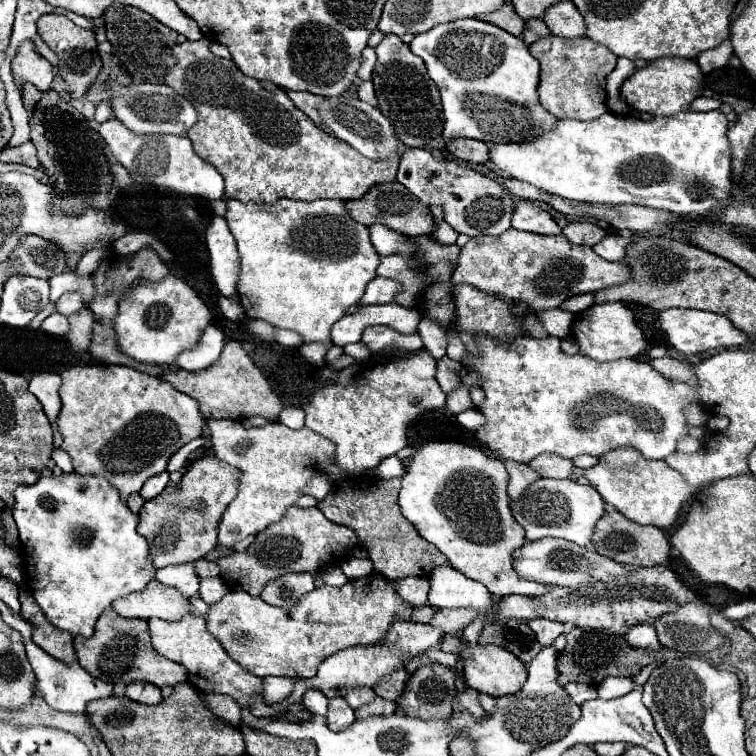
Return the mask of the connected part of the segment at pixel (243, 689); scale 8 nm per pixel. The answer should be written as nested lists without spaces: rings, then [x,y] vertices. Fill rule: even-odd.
[[[188,614],[180,622],[166,622],[158,618],[148,620],[150,626],[150,636],[152,636],[152,646],[158,654],[164,658],[178,662],[186,666],[188,670],[188,682],[198,688],[198,690],[210,690],[210,692],[220,692],[232,696],[238,704],[244,708],[250,706],[252,694],[262,696],[262,678],[246,672],[242,666],[238,666],[220,646],[220,642],[206,630],[206,620],[202,616]]]

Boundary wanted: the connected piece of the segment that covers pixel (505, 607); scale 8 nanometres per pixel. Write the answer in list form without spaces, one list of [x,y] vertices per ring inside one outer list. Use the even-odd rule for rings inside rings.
[[[508,596],[502,600],[500,614],[494,620],[504,620],[504,618],[520,618],[520,620],[534,620],[538,618],[536,606],[532,604],[530,598],[526,596]]]

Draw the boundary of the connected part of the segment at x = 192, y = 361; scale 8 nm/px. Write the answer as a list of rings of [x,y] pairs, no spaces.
[[[208,326],[200,338],[200,346],[196,350],[186,350],[186,354],[180,354],[180,368],[198,372],[210,368],[224,350],[224,334],[216,326]]]

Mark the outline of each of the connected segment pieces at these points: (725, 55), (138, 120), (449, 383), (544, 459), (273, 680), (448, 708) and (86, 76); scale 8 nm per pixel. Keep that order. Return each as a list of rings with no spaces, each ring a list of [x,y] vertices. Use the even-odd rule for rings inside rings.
[[[726,38],[718,48],[700,54],[696,62],[702,66],[702,72],[704,74],[710,74],[712,70],[718,70],[718,68],[728,66],[728,60],[732,58],[732,54],[734,54],[732,52],[732,42],[730,42],[730,38]]]
[[[140,82],[128,86],[108,84],[108,90],[110,90],[110,106],[114,118],[122,122],[136,136],[144,136],[144,134],[186,136],[188,128],[198,120],[194,106],[166,84],[152,84],[152,82]]]
[[[444,356],[440,358],[438,362],[438,372],[436,372],[436,380],[442,388],[442,392],[448,396],[452,390],[456,390],[460,386],[460,370],[462,370],[462,364]]]
[[[540,454],[536,456],[530,464],[528,464],[534,472],[540,474],[540,478],[570,478],[574,464],[572,460],[560,458],[560,456],[552,456],[552,454]]]
[[[266,676],[264,678],[264,702],[266,704],[276,704],[288,698],[288,694],[294,688],[292,678],[278,678],[278,676]]]
[[[422,666],[410,676],[406,694],[402,694],[398,706],[404,708],[404,714],[424,720],[448,718],[452,714],[452,702],[456,696],[454,682],[454,672],[448,666]]]
[[[48,14],[38,20],[38,34],[42,40],[58,54],[58,76],[68,84],[72,98],[82,98],[86,90],[96,82],[96,76],[102,68],[102,60],[98,54],[98,44],[94,40],[94,32],[76,26],[62,14]]]

